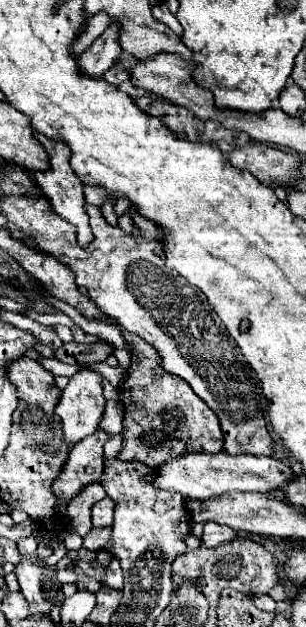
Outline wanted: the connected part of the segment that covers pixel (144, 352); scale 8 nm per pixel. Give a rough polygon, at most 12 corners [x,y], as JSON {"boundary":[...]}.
{"boundary":[[128,331],[132,363],[118,387],[124,443],[118,459],[156,469],[142,431],[166,431],[186,451],[222,451],[214,411],[160,367]]}

